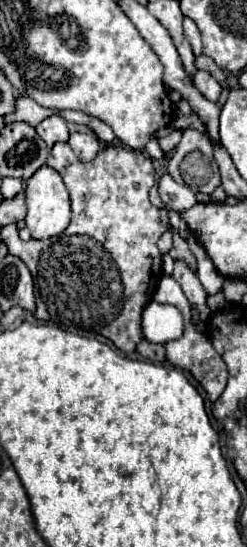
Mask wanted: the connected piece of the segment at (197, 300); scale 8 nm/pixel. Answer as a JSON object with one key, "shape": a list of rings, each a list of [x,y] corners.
{"shape":[[[176,260],[172,276],[174,276],[174,280],[182,286],[182,290],[184,290],[184,294],[186,294],[186,298],[188,298],[188,300],[190,300],[190,304],[198,310],[200,318],[206,322],[206,320],[212,316],[212,312],[206,308],[206,296],[208,296],[208,294],[206,294],[206,290],[204,290],[204,286],[202,286],[202,282],[198,280],[196,272],[194,272],[194,270],[190,270],[190,268],[186,266],[186,262]]]}

